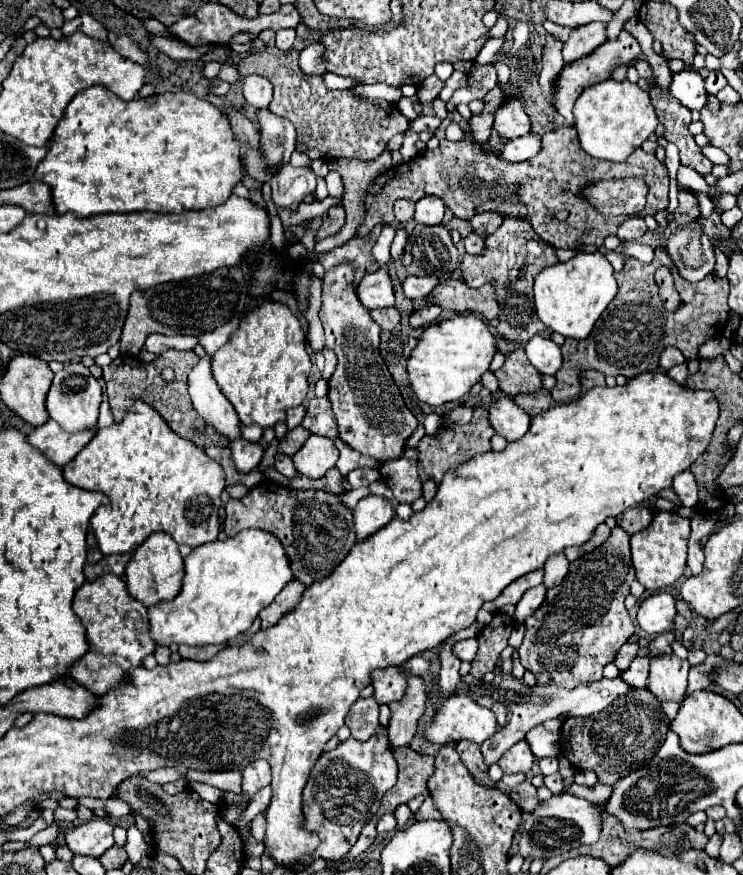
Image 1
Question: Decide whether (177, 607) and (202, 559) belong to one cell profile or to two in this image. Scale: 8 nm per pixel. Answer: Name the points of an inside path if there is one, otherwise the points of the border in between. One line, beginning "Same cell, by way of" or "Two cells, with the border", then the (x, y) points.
Same cell, by way of (181, 601), (196, 564)

